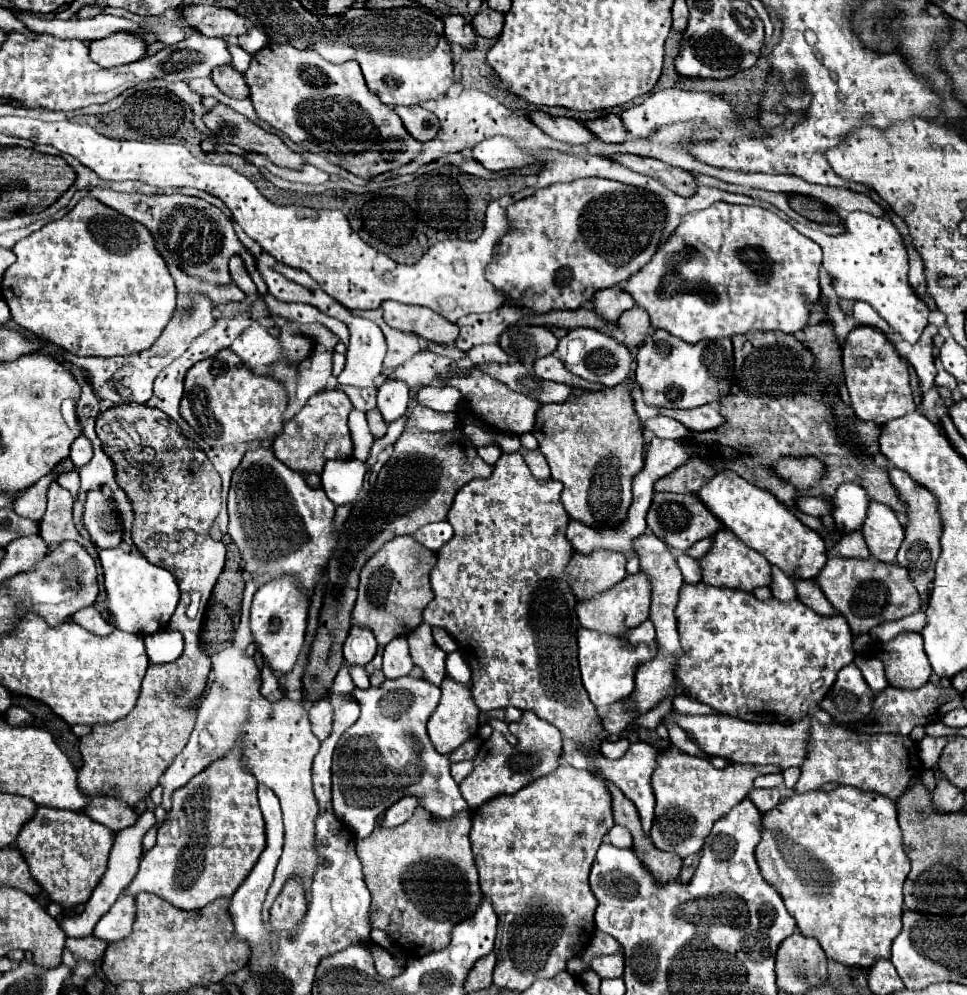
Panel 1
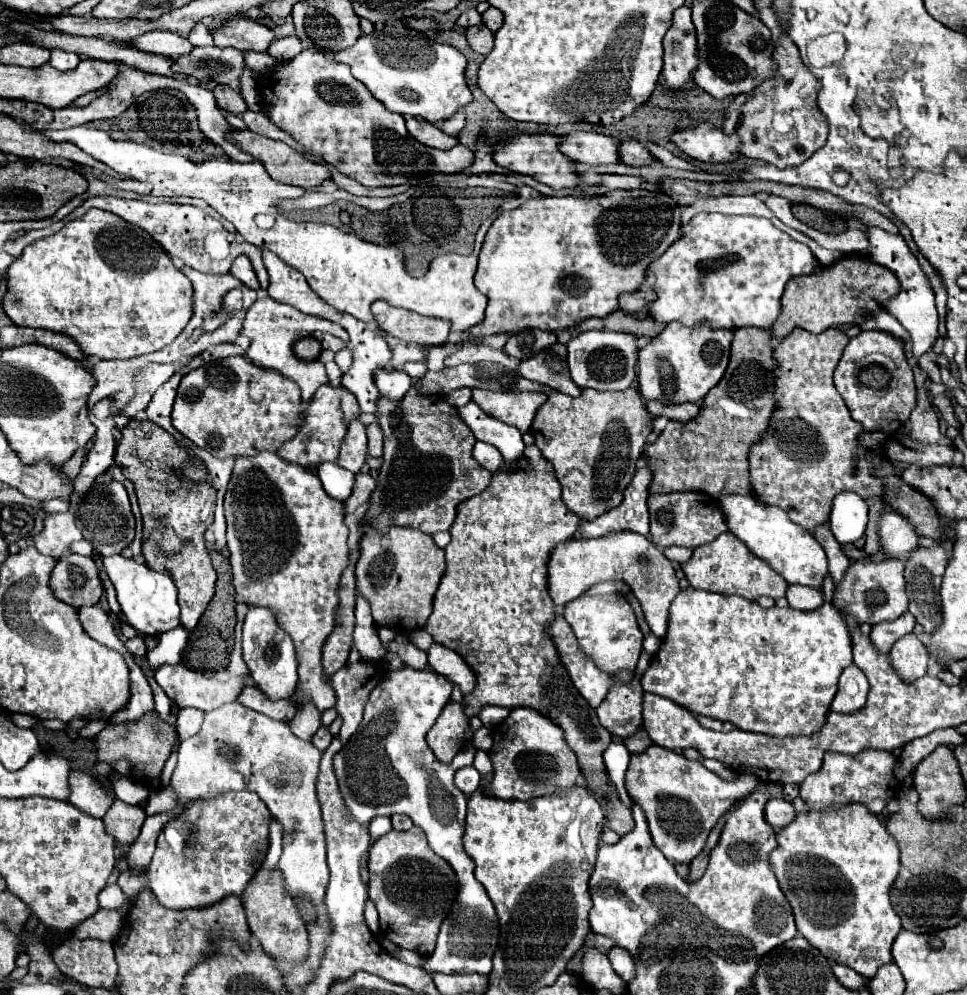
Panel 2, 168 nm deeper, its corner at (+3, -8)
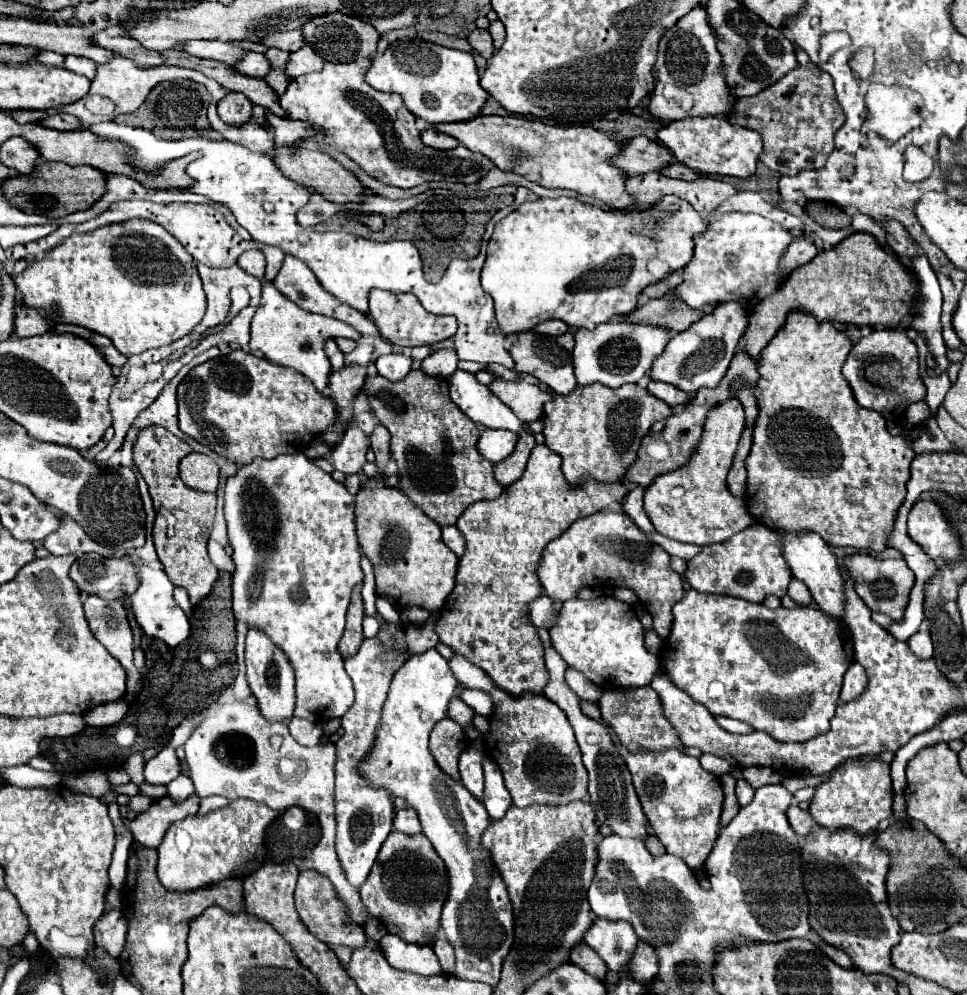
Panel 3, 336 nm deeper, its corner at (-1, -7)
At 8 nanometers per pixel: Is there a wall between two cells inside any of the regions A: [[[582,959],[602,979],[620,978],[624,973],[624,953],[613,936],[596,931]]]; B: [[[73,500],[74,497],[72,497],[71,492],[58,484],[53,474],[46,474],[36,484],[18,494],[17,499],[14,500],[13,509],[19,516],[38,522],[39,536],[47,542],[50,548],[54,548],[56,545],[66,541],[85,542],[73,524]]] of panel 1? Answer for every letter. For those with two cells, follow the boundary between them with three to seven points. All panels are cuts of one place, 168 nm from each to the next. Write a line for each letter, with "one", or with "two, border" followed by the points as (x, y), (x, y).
A: two, border (622, 952), (594, 954), (589, 959), (588, 964)
B: two, border (55, 481), (46, 489), (45, 511), (38, 523)

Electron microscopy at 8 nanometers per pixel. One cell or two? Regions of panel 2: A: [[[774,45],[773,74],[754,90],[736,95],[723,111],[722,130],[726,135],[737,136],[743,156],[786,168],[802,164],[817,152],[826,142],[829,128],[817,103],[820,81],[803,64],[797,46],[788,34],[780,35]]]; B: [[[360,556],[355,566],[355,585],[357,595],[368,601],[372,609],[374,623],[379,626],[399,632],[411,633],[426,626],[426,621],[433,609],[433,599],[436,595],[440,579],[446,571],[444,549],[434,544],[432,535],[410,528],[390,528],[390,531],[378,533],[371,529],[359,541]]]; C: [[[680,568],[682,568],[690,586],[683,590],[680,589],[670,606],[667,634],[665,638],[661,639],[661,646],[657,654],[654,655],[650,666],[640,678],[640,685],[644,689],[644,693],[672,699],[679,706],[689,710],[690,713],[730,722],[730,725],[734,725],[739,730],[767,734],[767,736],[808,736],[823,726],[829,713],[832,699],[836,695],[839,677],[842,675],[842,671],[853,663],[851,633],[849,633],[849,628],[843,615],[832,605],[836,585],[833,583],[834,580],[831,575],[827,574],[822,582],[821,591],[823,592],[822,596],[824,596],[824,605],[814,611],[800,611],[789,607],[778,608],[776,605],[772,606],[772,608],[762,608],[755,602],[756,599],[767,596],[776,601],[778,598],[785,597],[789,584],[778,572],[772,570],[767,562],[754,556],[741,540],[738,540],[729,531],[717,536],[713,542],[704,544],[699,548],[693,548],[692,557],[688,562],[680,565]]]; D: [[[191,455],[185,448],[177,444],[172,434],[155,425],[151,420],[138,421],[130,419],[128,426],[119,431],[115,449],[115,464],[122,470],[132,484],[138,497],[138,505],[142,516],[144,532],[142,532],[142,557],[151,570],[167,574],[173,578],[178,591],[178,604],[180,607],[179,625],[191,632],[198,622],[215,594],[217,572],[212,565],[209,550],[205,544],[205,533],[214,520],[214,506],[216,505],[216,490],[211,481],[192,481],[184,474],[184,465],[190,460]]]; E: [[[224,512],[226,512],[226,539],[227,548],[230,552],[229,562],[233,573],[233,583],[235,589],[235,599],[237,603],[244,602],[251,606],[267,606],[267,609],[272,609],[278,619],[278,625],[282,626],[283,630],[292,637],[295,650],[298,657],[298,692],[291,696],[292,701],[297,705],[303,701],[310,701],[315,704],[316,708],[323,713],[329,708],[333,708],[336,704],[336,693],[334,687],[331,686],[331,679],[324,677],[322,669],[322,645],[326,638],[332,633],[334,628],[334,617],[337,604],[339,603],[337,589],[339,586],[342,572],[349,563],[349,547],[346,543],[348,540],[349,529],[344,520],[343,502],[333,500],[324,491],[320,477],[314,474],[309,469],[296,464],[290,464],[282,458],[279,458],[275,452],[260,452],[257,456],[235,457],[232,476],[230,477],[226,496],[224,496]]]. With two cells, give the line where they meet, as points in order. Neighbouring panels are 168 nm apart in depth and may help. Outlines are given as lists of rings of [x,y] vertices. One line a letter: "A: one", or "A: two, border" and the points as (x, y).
A: one
B: one
C: two, border (689, 586), (722, 594), (737, 594), (754, 601)
D: one
E: one

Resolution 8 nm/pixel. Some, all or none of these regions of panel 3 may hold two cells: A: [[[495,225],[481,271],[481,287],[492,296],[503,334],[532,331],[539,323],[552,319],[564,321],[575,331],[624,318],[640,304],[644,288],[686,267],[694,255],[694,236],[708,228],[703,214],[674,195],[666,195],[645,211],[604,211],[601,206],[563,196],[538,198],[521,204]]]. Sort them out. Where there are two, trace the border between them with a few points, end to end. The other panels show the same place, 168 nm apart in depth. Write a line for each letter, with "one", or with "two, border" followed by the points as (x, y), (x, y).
A: one

